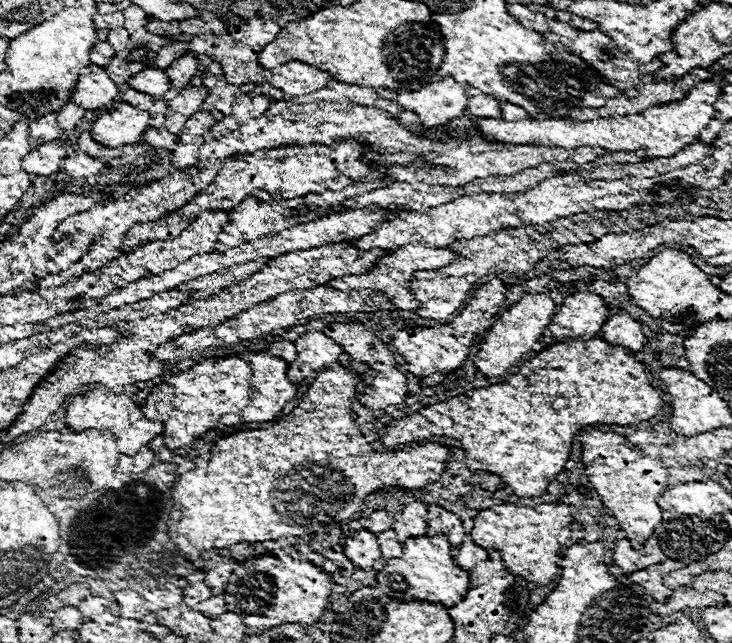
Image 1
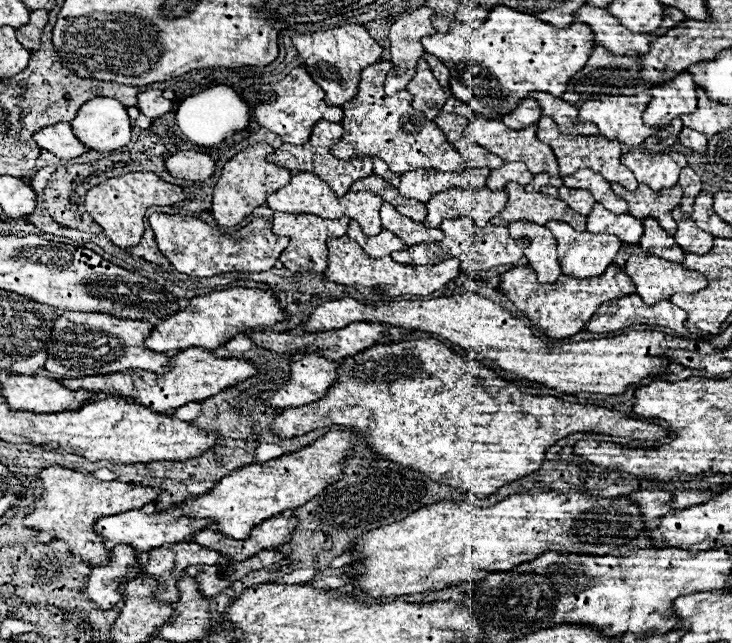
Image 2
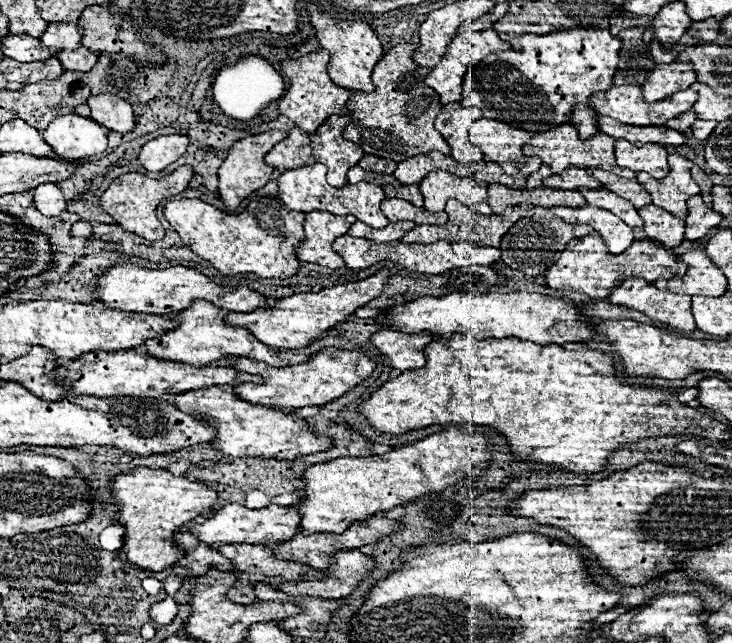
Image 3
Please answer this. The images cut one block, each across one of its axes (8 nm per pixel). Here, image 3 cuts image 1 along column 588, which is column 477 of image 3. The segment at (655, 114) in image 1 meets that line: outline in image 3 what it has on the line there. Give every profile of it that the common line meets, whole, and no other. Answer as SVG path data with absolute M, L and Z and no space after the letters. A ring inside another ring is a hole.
M482 118L474 122L470 128L470 140L484 152L486 162L496 162L496 164L510 162L512 166L522 170L524 176L536 172L542 166L540 158L522 154L522 146L532 136L534 134L526 130L518 130L490 118Z

